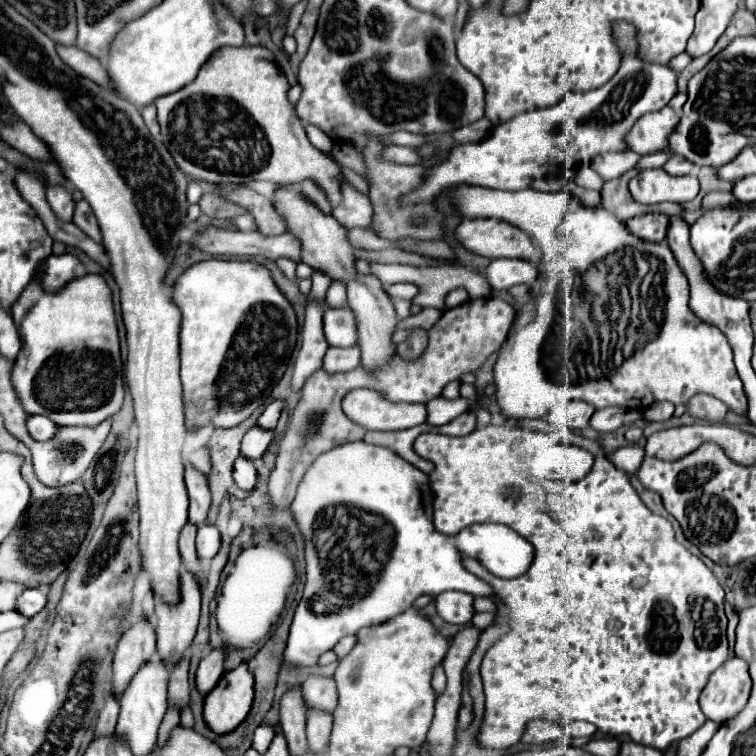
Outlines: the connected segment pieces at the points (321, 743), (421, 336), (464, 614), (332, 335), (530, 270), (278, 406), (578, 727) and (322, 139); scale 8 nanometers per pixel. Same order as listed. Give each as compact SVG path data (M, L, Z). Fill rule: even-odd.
M312 710L306 716L306 736L308 736L308 750L326 754L328 738L332 732L332 714L322 710Z
M412 330L412 336L410 340L398 344L398 354L404 358L404 360L416 360L422 356L424 348L428 344L428 334L424 330Z
M442 592L436 596L438 614L450 624L468 624L474 616L474 596L466 592Z
M344 306L344 308L326 308L324 312L324 334L330 346L338 348L348 348L358 344L358 334L356 334L356 320L354 312Z
M496 258L486 268L486 276L494 290L508 290L516 284L534 284L538 278L538 264L532 264L530 260Z
M274 400L266 406L266 410L262 412L262 416L258 418L258 426L260 428L266 428L266 430L274 430L276 428L276 422L282 414L282 408L284 408L284 400Z
M572 722L568 730L570 730L572 738L576 738L576 736L592 736L592 734L596 734L596 726L590 724L590 722Z
M308 124L306 126L306 134L308 134L308 138L310 138L310 142L318 148L318 150L322 150L322 152L328 152L328 150L332 150L332 140L318 128L318 126L314 126L314 124Z

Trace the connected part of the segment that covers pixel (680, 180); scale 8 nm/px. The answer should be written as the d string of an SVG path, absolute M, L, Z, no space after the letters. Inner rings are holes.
M662 168L642 170L628 184L630 196L634 202L652 206L662 202L684 204L696 198L698 178L694 176L670 176Z

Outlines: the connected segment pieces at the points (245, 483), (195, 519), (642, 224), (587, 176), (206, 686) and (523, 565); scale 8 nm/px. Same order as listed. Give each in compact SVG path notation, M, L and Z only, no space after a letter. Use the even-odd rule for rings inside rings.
M240 456L234 462L234 482L242 490L252 490L254 488L254 484L256 484L256 470L254 470L252 460Z
M186 464L186 488L190 496L190 524L200 526L206 522L210 510L210 490L208 480Z
M650 212L650 214L642 214L642 216L628 220L626 226L634 236L638 236L642 240L662 242L668 232L668 216L658 214L658 212Z
M584 166L584 168L578 170L574 182L576 182L578 186L582 186L582 188L592 188L592 190L600 190L602 184L604 184L602 176L600 176L598 172L594 172L592 168L588 168L588 166Z
M214 648L208 656L200 660L200 666L196 672L196 686L204 696L214 688L214 684L224 674L224 656L226 656L224 648Z
M488 524L484 530L484 566L500 578L524 574L534 560L534 548L528 540L500 524Z

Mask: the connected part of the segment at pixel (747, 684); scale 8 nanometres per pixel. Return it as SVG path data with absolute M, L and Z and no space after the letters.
M732 656L710 676L700 696L702 712L708 720L722 724L724 720L730 720L744 708L750 690L752 678L748 674L746 660Z

